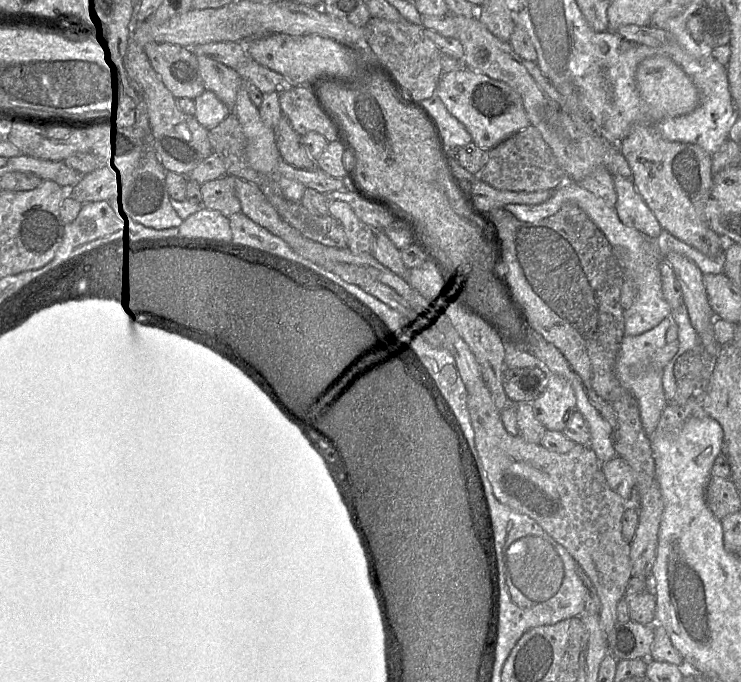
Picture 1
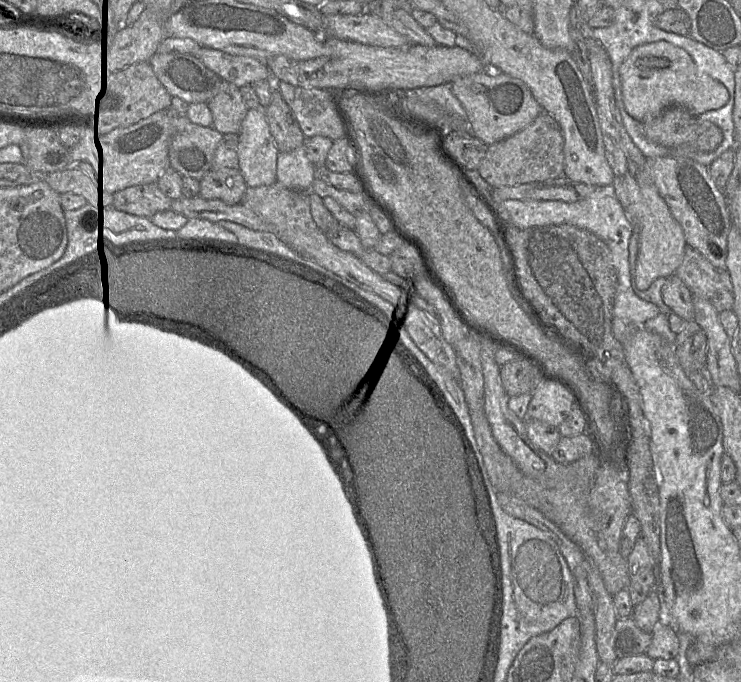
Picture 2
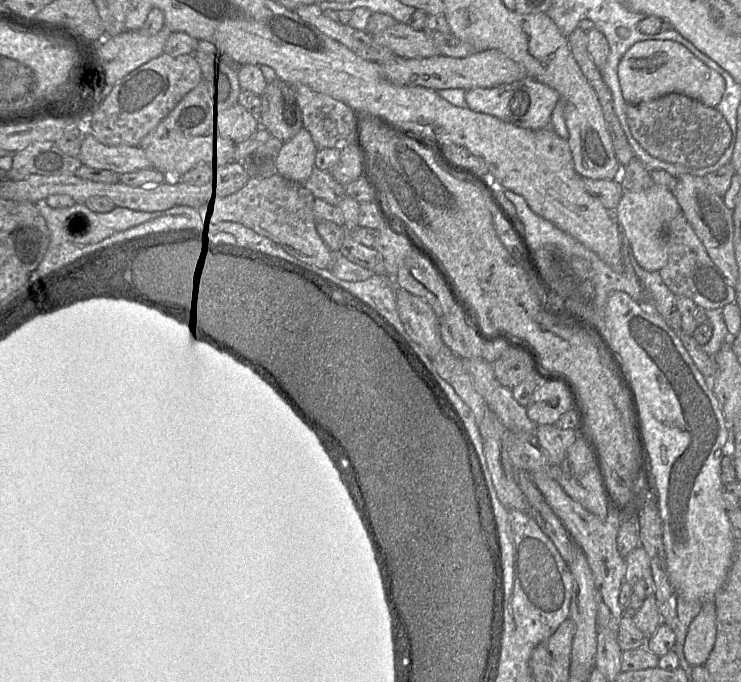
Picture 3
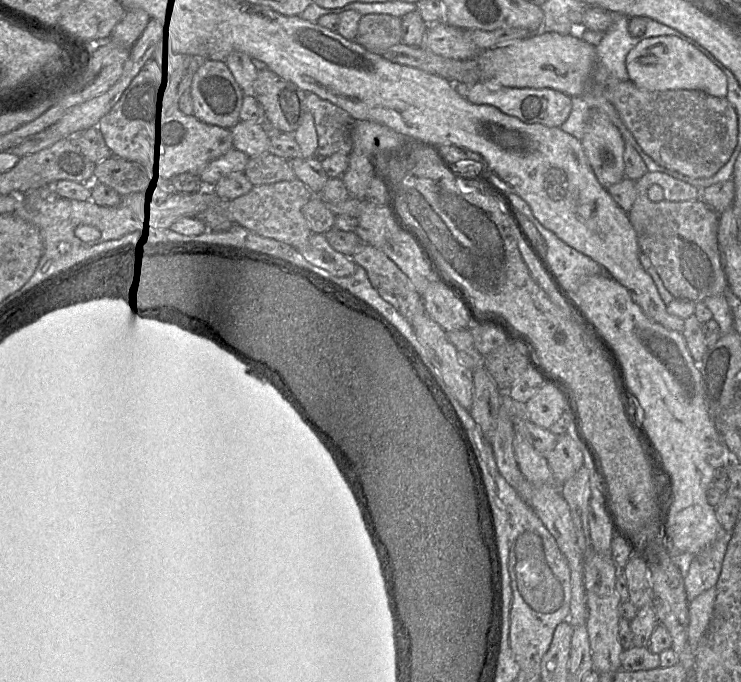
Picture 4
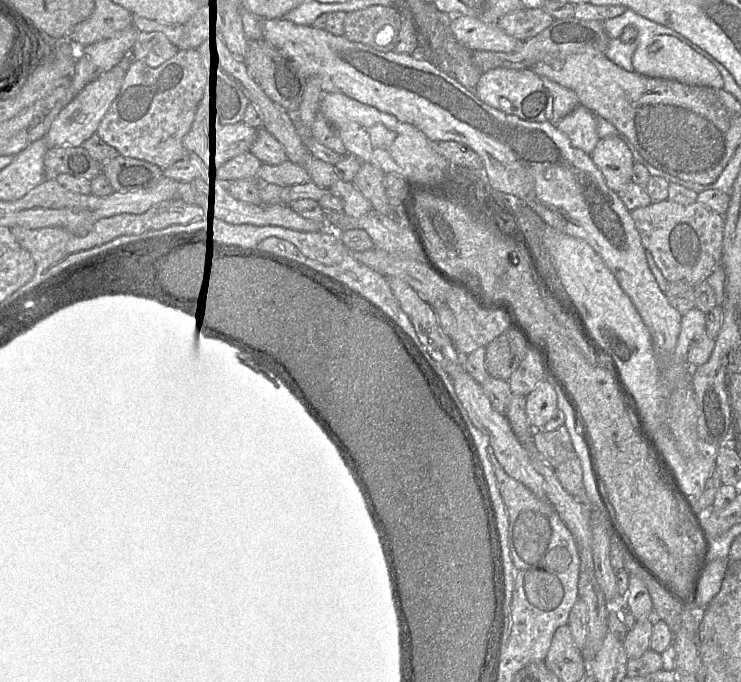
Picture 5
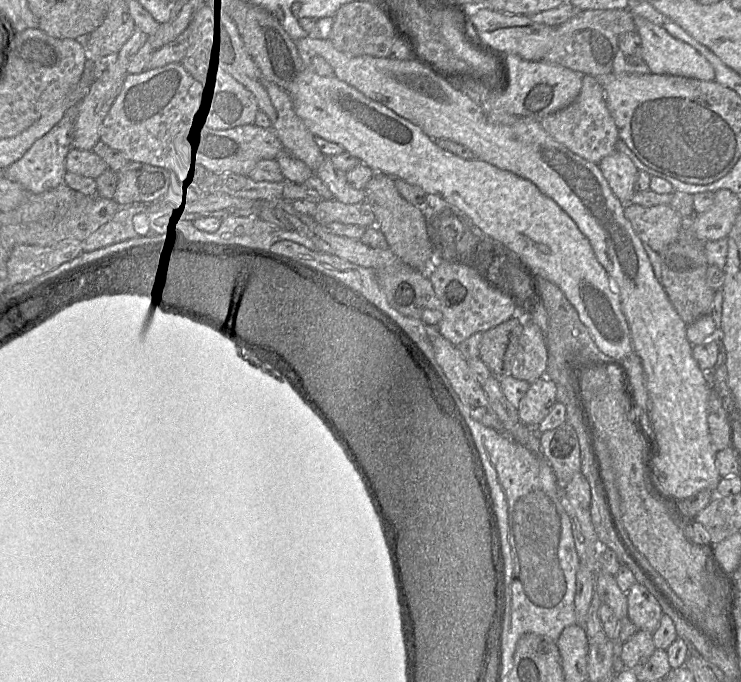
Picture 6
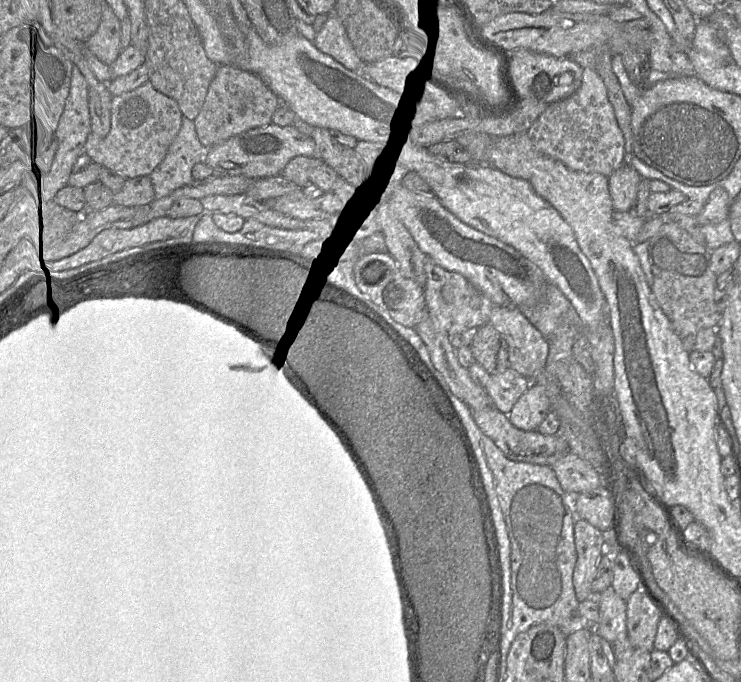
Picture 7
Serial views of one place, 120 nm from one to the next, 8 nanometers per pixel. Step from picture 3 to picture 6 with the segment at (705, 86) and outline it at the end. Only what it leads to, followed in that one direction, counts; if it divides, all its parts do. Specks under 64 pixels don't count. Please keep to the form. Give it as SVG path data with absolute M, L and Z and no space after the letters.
M634 16L636 31L642 43L643 61L655 75L673 75L702 81L714 81L715 72L712 65L690 45L672 37L664 28L641 16Z

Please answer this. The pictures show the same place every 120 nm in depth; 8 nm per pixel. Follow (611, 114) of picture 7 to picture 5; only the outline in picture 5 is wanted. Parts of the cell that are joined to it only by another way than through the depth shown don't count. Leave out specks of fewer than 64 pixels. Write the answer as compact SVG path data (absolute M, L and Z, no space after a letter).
M579 104L555 126L569 138L574 147L591 155L600 140L596 116L598 115Z

